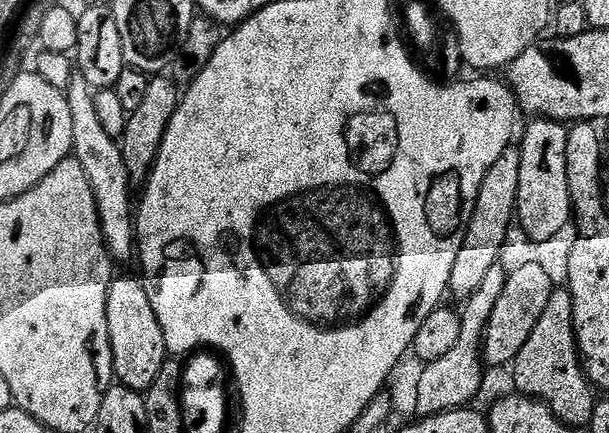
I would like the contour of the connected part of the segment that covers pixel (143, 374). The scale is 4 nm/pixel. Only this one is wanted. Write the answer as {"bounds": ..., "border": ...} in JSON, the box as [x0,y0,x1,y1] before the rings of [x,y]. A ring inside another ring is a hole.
{"bounds":[107,276,169,391],"border":[[[116,276],[112,280],[107,292],[107,326],[113,351],[114,380],[127,389],[146,391],[164,372],[166,365],[163,364],[169,360],[169,354],[165,335],[161,335],[161,323],[157,323],[153,303],[149,303],[146,284],[135,277]]]}

